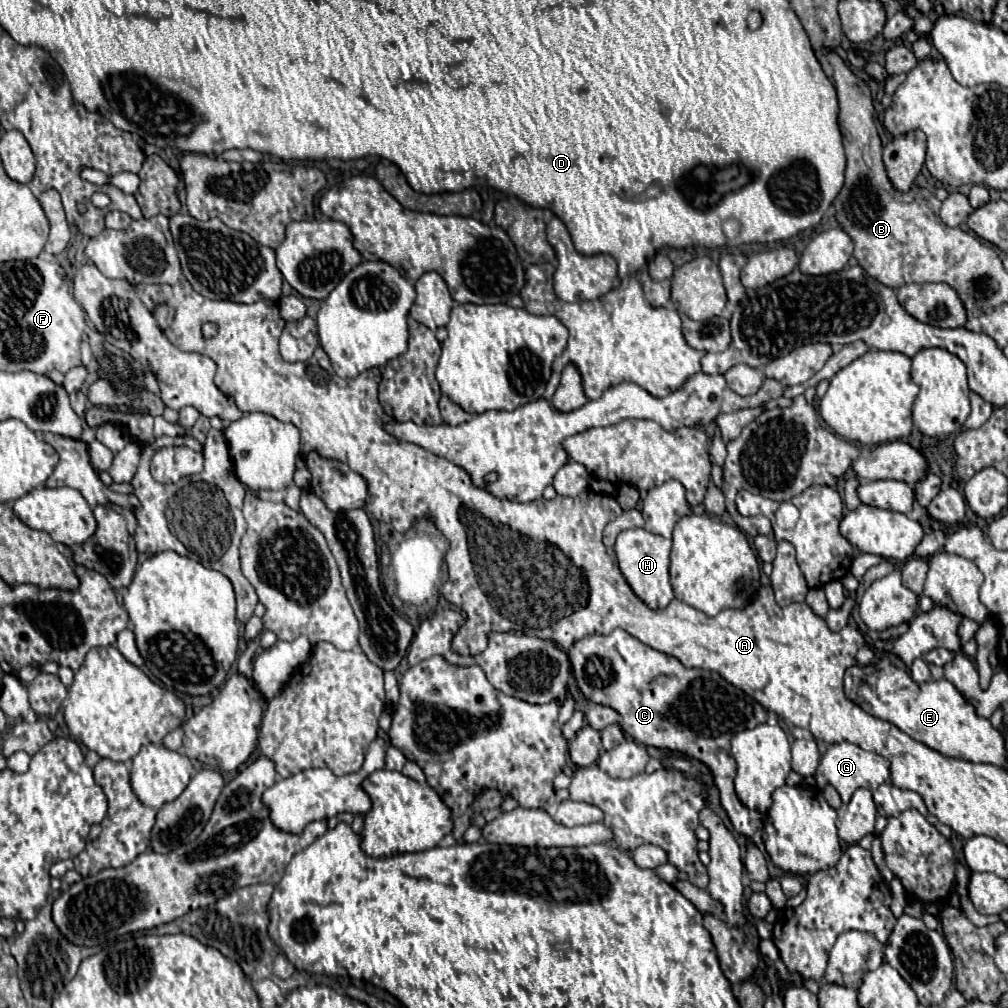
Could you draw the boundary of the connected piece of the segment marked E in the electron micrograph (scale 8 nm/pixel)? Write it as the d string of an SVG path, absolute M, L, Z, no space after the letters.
M882 657L878 663L848 667L844 673L844 693L866 713L896 725L912 739L946 757L958 757L972 763L992 763L998 767L1006 765L1002 735L990 725L988 719L974 713L974 707L948 679L914 683L904 669L894 667L888 657Z

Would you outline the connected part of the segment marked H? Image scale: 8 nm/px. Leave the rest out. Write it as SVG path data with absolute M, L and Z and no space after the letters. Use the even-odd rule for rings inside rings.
M646 529L622 531L614 545L624 579L628 581L628 585L632 587L636 597L640 597L640 601L644 601L654 611L666 609L668 603L674 599L669 576L671 548L672 540L660 537L660 535L652 535Z

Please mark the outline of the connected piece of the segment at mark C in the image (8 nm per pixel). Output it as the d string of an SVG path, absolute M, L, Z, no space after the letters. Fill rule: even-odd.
M622 629L612 631L610 635L588 635L580 641L576 641L568 649L570 665L574 671L574 677L578 681L580 691L586 699L608 705L614 711L622 715L622 729L624 733L632 735L636 741L652 747L670 749L694 759L700 759L706 763L714 775L714 783L720 789L720 801L724 809L728 811L728 817L734 825L734 829L746 837L752 837L759 828L763 827L763 816L756 810L750 810L738 795L734 793L734 777L736 777L736 761L732 761L732 747L730 741L740 729L750 729L766 721L766 711L750 699L744 691L738 687L726 683L718 673L704 671L704 669L686 669L676 657L660 653L644 643L640 643L636 637L628 635Z

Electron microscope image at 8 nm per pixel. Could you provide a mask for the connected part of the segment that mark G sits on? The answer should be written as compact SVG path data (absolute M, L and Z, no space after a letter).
M846 741L836 743L836 745L832 745L832 749L828 749L824 753L816 771L816 781L818 781L818 787L824 787L826 783L834 785L842 797L842 803L848 803L856 789L864 787L864 789L874 791L878 785L890 781L890 761L878 753L864 751L864 749L860 749L852 743L846 743Z

